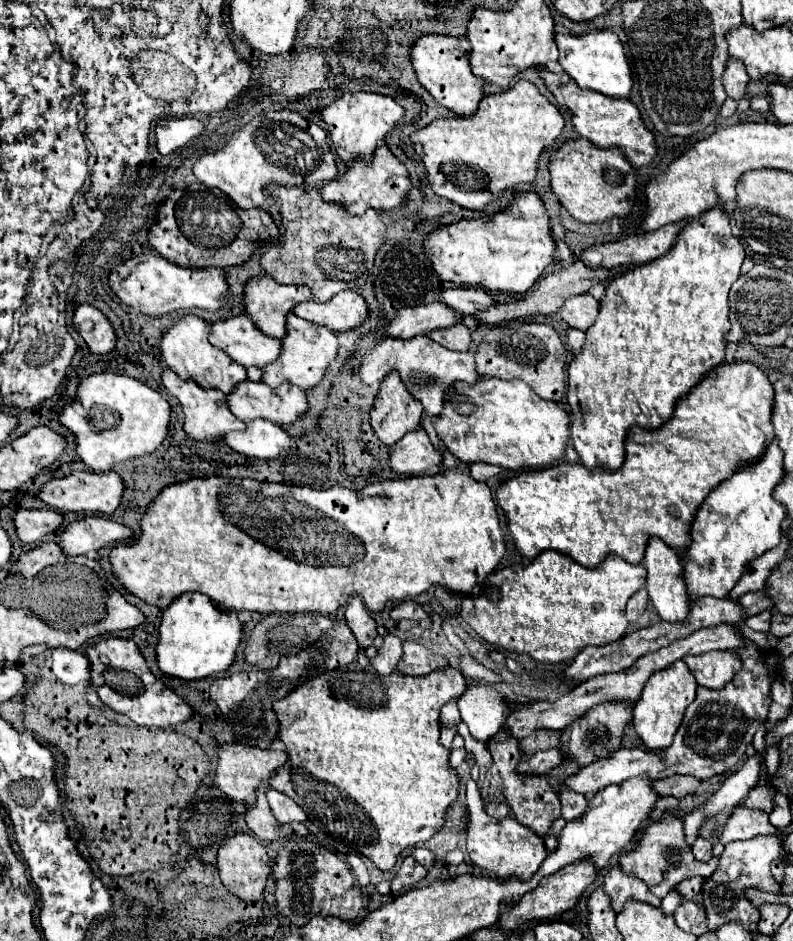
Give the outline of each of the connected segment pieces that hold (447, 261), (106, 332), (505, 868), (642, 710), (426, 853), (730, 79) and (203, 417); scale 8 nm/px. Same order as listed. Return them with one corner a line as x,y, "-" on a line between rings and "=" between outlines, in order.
517,192
517,200
511,208
491,216
491,218
473,218
473,220
459,220
457,224
445,226
435,230
425,242
425,252
433,262
433,270
439,278
453,282
457,286
485,286
487,290
499,292
527,292
535,280
543,274
547,266
553,264
553,256
557,244
553,240
551,220
543,206
543,200
537,192
=
83,304
75,310
75,328
95,354
109,354
117,346
117,334
109,318
91,304
=
471,780
467,782
467,804
469,804
469,824
467,824
467,852
473,864
485,868
491,872
495,878
505,880
505,878
519,878
519,880
529,880
533,874
539,870
541,862
547,858
547,848
541,836
535,836
529,828
523,828
515,818
505,818
505,820
495,820
487,816
481,798
479,798
479,788
=
677,660
671,666
659,670
659,672
653,672
653,674
655,676
649,678
649,682
645,684
645,688
635,704
633,726
649,750
663,750
663,748
671,746
673,736
683,720
685,708
695,700
697,680
695,680
695,676
691,676
691,672
687,672
687,664
683,660
=
415,848
411,854
413,854
413,858
415,858
419,864
423,864
425,868
431,868
431,866
435,864
435,854
433,854
431,850
427,850
427,848
=
729,60
727,68
723,72
723,86
725,86
727,96
737,102
747,98
745,96
747,84
749,84
749,76
747,76
747,70
743,68
743,64
739,64
739,60
=
165,370
163,372
163,386
183,406
183,412
185,412
185,424
183,424
183,428
185,428
187,436
191,436
195,440
207,440
207,442
213,440
215,442
215,440
223,440
223,436
229,434
229,432
245,430
245,424
237,416
231,414
229,404
227,404
227,394
215,392
215,390
207,390
205,392
193,380
179,378
173,370

